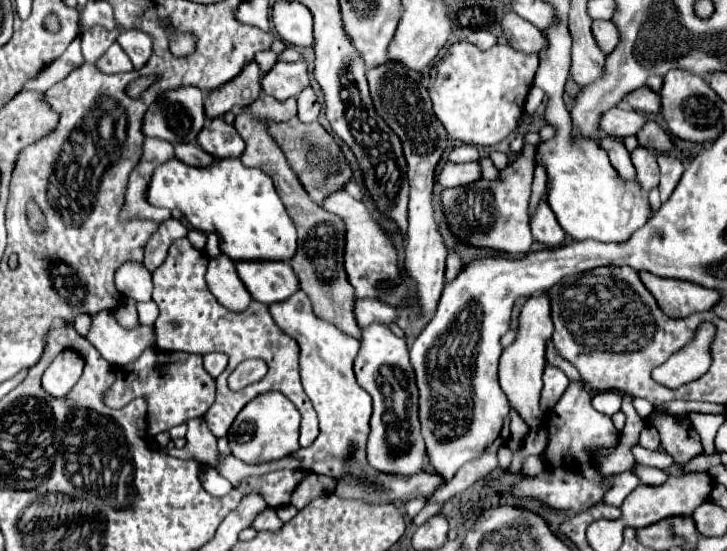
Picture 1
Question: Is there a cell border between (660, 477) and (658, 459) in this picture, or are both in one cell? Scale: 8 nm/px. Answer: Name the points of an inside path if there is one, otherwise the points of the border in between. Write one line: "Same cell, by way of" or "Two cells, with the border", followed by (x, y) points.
Two cells, with the border (635, 462), (641, 463), (642, 465), (651, 468), (664, 470)

